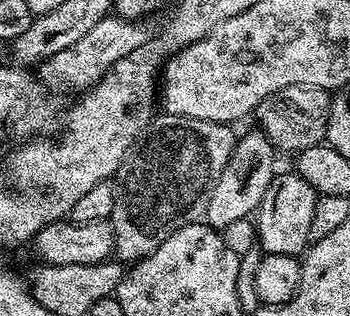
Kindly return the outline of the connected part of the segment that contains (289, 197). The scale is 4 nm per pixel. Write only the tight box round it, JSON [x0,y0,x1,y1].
[255,172,318,255]

